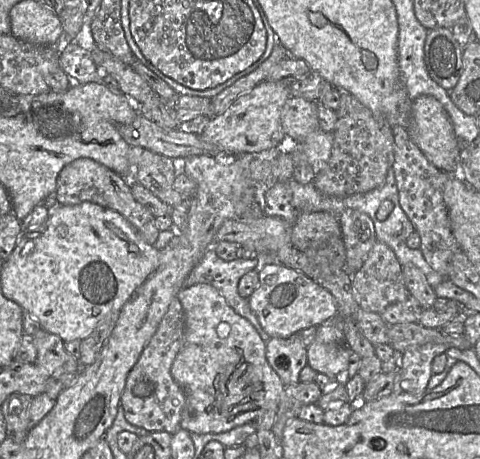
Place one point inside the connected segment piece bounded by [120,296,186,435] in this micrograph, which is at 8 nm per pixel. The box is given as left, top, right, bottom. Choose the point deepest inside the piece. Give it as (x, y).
(151, 399)

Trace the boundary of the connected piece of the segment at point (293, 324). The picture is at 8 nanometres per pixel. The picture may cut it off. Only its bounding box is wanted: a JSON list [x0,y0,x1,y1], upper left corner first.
[248,263,337,339]

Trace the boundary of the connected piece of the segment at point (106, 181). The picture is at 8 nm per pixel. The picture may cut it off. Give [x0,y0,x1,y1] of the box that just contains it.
[56,159,160,245]

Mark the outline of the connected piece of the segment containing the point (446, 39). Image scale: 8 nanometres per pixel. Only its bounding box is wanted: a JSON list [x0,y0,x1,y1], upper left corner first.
[424,29,463,92]

